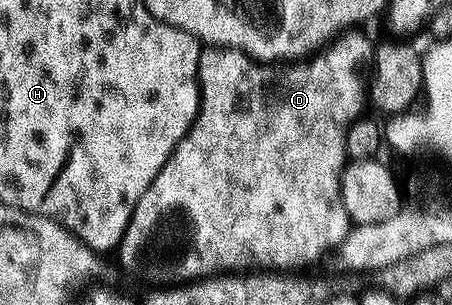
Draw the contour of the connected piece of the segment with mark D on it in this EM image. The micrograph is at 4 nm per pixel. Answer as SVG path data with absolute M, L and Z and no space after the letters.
M349 30L336 37L331 44L315 53L307 62L288 62L283 66L273 66L268 62L257 62L239 50L208 46L200 54L200 112L188 133L172 151L172 157L162 166L162 170L150 182L146 194L134 206L134 214L118 245L120 264L132 276L152 284L148 286L183 286L201 278L212 278L217 274L232 274L237 270L300 270L315 260L320 260L328 251L339 249L348 237L350 221L346 206L342 202L340 179L348 160L348 127L361 119L364 108L366 84L360 81L356 67L364 59L371 57L371 44L360 30Z

